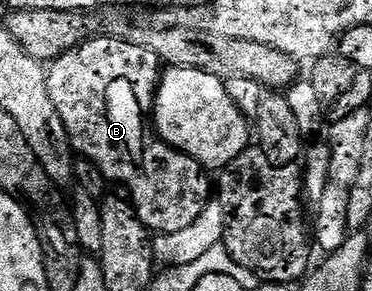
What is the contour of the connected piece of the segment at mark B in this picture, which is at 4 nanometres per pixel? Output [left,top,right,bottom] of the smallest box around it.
[47,37,210,235]

